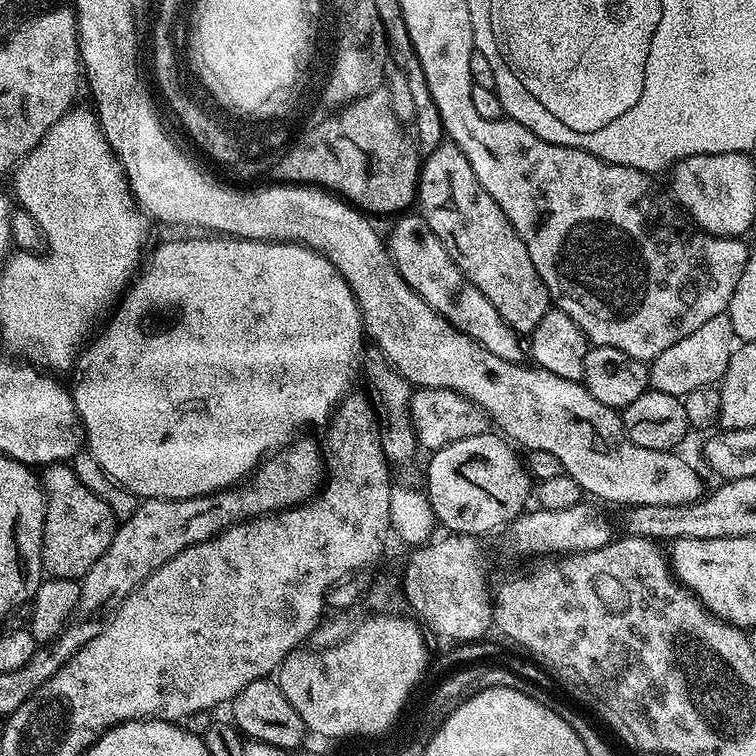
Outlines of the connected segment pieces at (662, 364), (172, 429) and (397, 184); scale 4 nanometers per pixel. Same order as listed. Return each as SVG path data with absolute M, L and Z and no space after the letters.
M728 313L718 314L710 318L710 322L698 326L694 334L689 334L687 338L674 342L674 346L662 350L658 358L651 360L648 381L655 391L681 398L700 387L719 385L730 366L730 358L734 358L736 349L741 343L738 334L734 334L734 322L730 322Z
M208 239L212 240L168 240L158 245L119 297L120 309L116 317L91 337L74 365L76 385L71 385L70 391L84 429L87 451L94 454L111 480L128 488L138 498L190 500L199 496L211 497L247 481L265 458L288 448L303 428L312 428L315 424L324 426L333 419L338 405L349 395L356 367L359 369L362 364L360 339L363 341L366 336L364 318L346 278L322 253L304 244L282 240Z
M395 70L385 71L384 80L370 94L366 94L361 100L355 100L352 104L345 104L340 111L329 115L327 118L321 119L319 122L311 125L316 131L314 144L310 144L310 152L304 152L304 178L310 178L310 186L319 186L345 200L349 204L360 209L365 214L373 214L372 212L396 212L403 213L405 210L413 207L414 201L418 196L420 186L420 170L422 167L422 153L420 144L416 140L416 119L414 118L414 101L410 94L410 86L406 82L403 74Z

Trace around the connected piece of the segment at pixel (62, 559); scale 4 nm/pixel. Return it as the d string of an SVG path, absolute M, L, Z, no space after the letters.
M67 463L47 465L42 472L42 483L46 497L44 501L44 545L40 555L44 559L44 571L49 577L80 580L90 570L90 566L94 566L94 562L98 562L98 558L106 554L118 527L116 515L112 513L110 506L106 506L106 502L102 502L102 498L98 498L98 494L86 490L86 486L78 482L78 474L74 474L74 470Z

